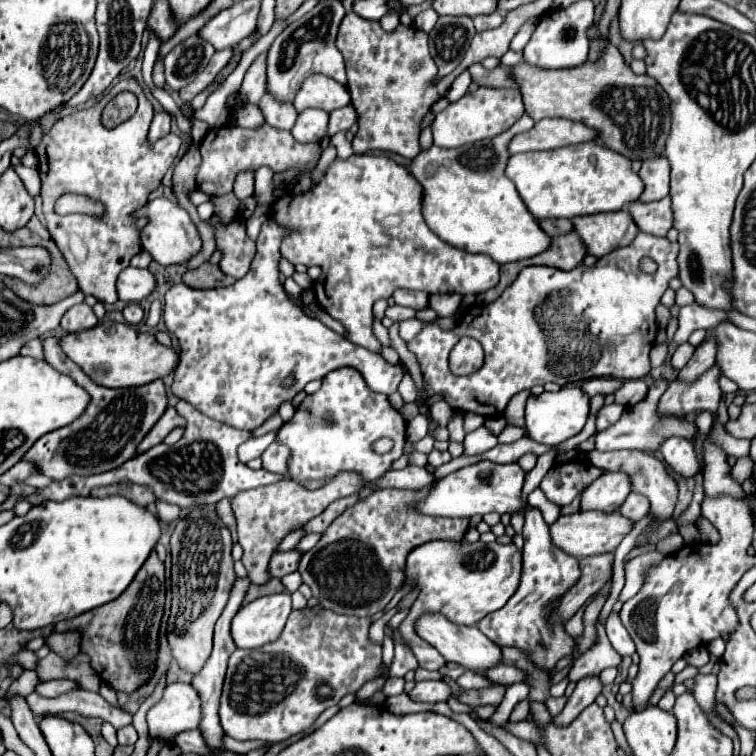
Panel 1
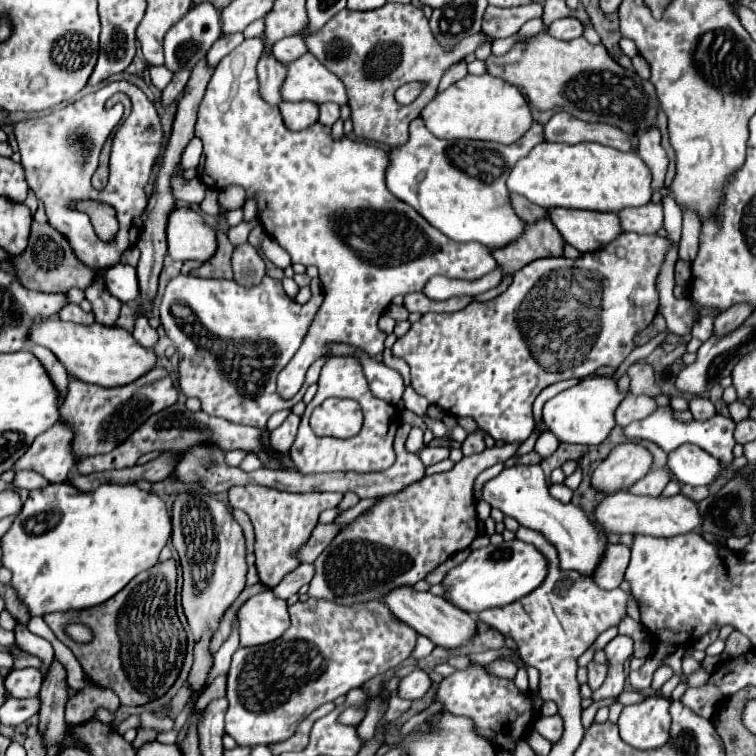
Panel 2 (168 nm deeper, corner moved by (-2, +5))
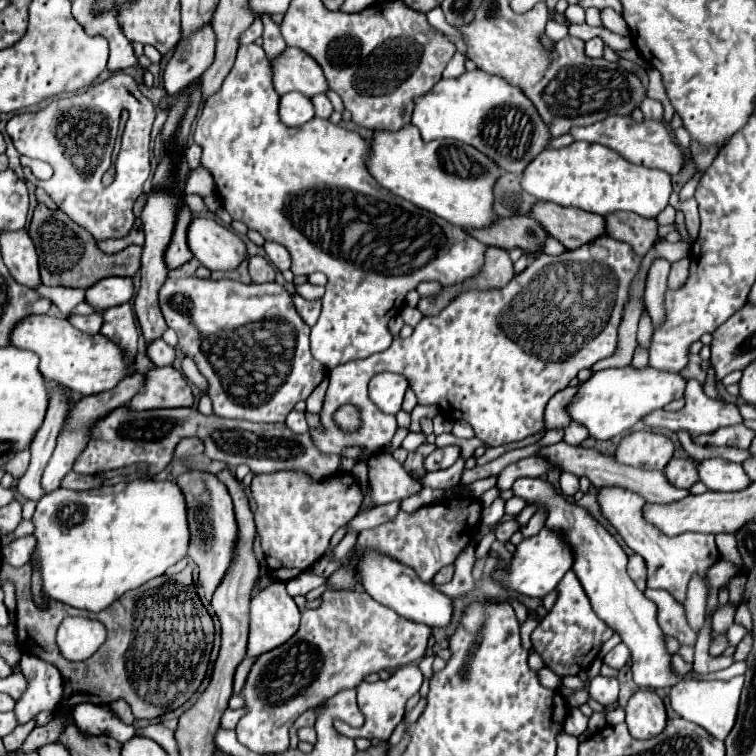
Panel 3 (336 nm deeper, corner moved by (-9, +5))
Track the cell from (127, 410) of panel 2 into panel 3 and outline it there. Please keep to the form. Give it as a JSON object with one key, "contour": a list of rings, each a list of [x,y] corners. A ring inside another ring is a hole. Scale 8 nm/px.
{"contour":[[[172,366],[150,370],[144,388],[130,400],[132,410],[180,406],[194,406],[194,400],[186,378]]]}

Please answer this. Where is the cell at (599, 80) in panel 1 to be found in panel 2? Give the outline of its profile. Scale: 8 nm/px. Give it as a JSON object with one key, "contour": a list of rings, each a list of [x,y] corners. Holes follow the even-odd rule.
{"contour":[[[547,34],[515,44],[505,56],[489,56],[487,72],[517,86],[527,98],[533,120],[545,124],[555,112],[571,112],[585,122],[619,126],[625,134],[643,134],[657,126],[659,100],[655,86],[639,74],[623,70],[607,52],[603,42],[591,44],[583,36],[561,42]]]}

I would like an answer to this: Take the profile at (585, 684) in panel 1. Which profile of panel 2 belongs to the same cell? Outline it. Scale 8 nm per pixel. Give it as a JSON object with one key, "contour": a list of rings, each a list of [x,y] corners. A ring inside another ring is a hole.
{"contour":[[[561,714],[541,716],[541,718],[537,718],[533,722],[533,730],[539,732],[549,742],[557,742],[561,738],[561,734],[563,734],[563,718],[561,718]]]}

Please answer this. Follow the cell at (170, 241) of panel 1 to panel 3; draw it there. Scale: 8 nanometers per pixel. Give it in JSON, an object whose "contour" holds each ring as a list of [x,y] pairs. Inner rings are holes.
{"contour":[[[196,216],[188,226],[188,246],[208,270],[234,270],[246,260],[246,244],[214,218]]]}

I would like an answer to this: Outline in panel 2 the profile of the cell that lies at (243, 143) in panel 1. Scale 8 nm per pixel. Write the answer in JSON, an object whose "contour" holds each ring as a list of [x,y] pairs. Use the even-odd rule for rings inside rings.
{"contour":[[[249,38],[249,40],[243,40],[243,44],[239,44],[231,54],[227,54],[215,68],[213,76],[211,76],[211,82],[207,86],[207,92],[201,100],[201,106],[199,106],[199,116],[197,116],[197,124],[195,124],[195,136],[201,138],[203,142],[203,156],[201,156],[201,162],[199,162],[199,180],[203,184],[207,184],[210,189],[223,189],[231,184],[239,184],[247,190],[247,196],[253,196],[257,194],[257,204],[259,204],[259,220],[263,224],[263,228],[267,230],[267,234],[271,238],[275,238],[291,256],[291,262],[299,262],[299,264],[315,264],[319,268],[319,278],[321,278],[321,284],[323,284],[323,290],[325,290],[325,300],[319,308],[319,312],[315,314],[313,318],[313,324],[311,324],[311,330],[303,342],[303,346],[297,350],[297,354],[291,358],[291,362],[279,372],[279,378],[277,378],[277,390],[279,390],[279,396],[281,398],[293,398],[299,388],[303,386],[303,380],[305,380],[305,372],[307,368],[323,356],[323,342],[345,342],[345,344],[351,344],[351,346],[357,346],[361,350],[365,350],[369,356],[377,356],[379,352],[385,350],[385,338],[387,334],[381,332],[377,328],[377,320],[379,316],[385,312],[385,308],[389,306],[391,298],[397,296],[397,294],[409,294],[409,292],[421,292],[423,286],[427,284],[427,280],[431,276],[447,276],[447,278],[463,278],[463,280],[475,280],[475,278],[481,278],[489,272],[493,272],[497,268],[497,262],[495,258],[491,258],[491,250],[487,250],[483,244],[477,244],[477,242],[467,242],[467,244],[459,244],[459,242],[453,242],[449,240],[447,236],[443,236],[439,230],[435,230],[431,224],[427,224],[425,218],[421,218],[411,206],[407,206],[405,202],[401,202],[399,198],[395,198],[391,194],[391,214],[389,214],[389,190],[385,186],[385,174],[387,174],[387,166],[389,166],[389,154],[377,146],[369,146],[369,144],[363,144],[363,142],[353,142],[351,138],[341,138],[341,140],[333,140],[329,136],[329,128],[323,126],[323,124],[313,124],[311,128],[307,130],[301,130],[301,132],[291,132],[283,126],[283,118],[279,114],[277,108],[269,106],[261,96],[259,96],[259,86],[257,86],[257,74],[255,74],[255,66],[259,62],[263,54],[263,42],[261,38]]]}

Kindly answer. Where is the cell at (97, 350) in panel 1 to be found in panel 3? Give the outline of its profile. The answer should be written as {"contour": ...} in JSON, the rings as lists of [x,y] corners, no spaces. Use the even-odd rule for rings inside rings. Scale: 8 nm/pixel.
{"contour":[[[48,314],[26,316],[10,334],[10,344],[22,350],[32,350],[40,356],[40,374],[44,380],[62,384],[82,396],[112,390],[124,376],[134,372],[134,364],[124,362],[122,350],[114,342],[102,334],[90,336],[78,332],[66,318],[52,318]]]}

